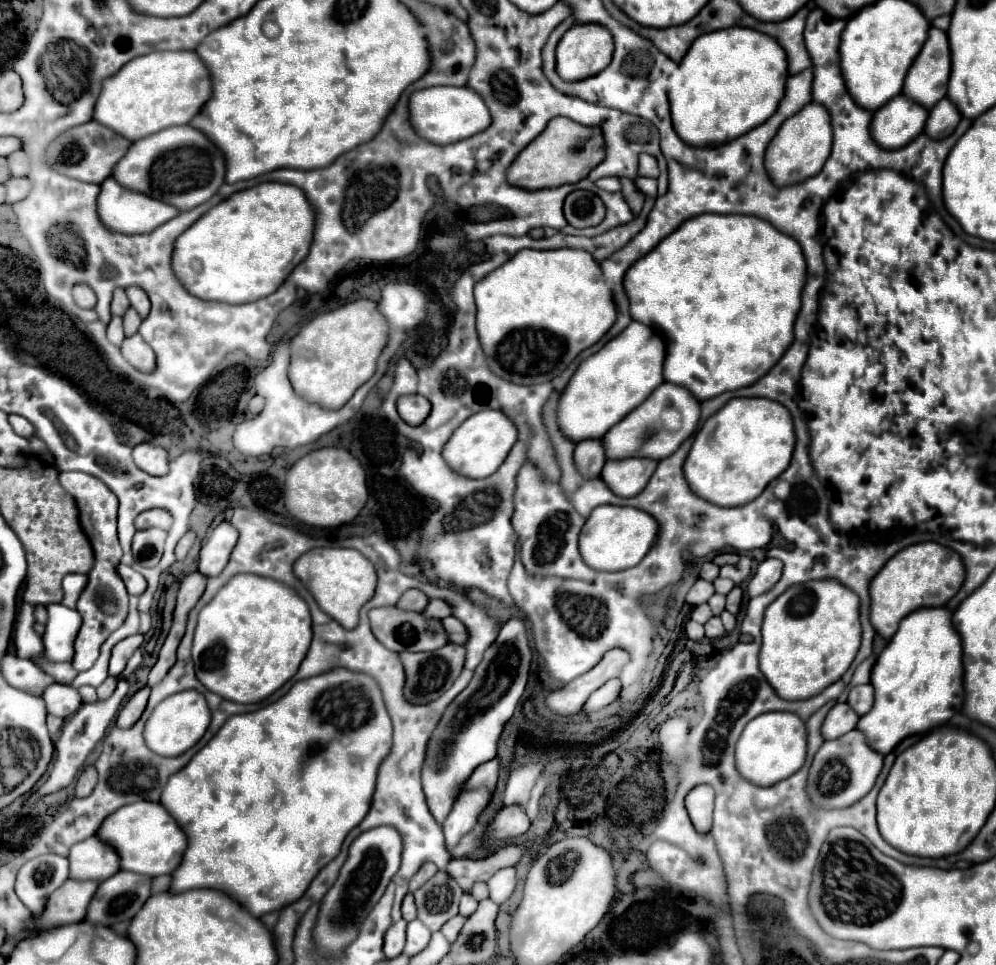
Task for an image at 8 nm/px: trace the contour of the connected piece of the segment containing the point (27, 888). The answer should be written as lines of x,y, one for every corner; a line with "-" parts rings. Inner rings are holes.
39,855
29,859
17,873
15,891
31,913
43,911
47,897
69,877
69,861
61,855

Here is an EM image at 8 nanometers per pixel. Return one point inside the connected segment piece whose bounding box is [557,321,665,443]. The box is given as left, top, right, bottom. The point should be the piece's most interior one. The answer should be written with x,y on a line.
606,386

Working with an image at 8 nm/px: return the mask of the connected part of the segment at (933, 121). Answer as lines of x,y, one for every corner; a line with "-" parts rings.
945,97
929,111
923,133
927,133
927,137
931,137
931,139
945,139
947,135
951,135
955,131
959,119
961,119
961,115
953,107
953,103

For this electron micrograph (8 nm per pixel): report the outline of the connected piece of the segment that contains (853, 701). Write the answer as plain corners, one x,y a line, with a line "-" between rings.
867,683
867,685
859,685
859,687
853,687
849,691
849,699
847,699
849,707
861,717
865,715
871,707
873,707
873,687

